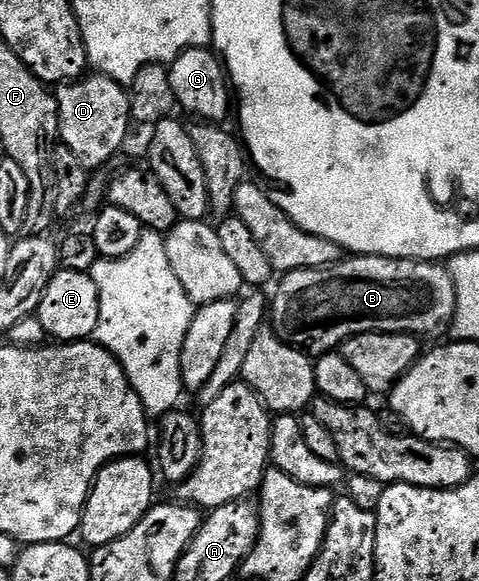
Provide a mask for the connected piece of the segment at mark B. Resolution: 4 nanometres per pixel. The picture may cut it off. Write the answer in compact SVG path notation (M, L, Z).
M363 254L361 256L346 256L342 261L335 262L332 266L321 266L315 270L287 270L277 279L278 291L268 306L268 318L272 329L280 340L289 346L296 346L306 354L317 356L337 351L344 340L357 334L442 334L451 329L454 313L456 312L456 284L452 280L449 269L438 262L421 262L419 258L381 258L379 254Z

